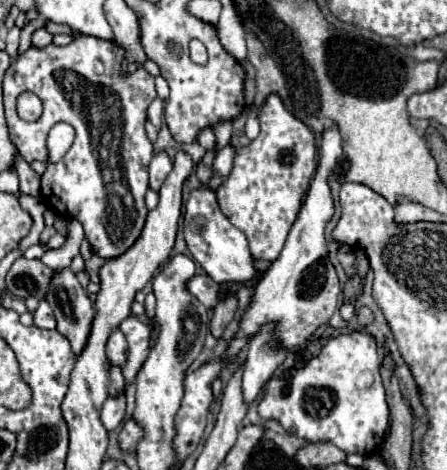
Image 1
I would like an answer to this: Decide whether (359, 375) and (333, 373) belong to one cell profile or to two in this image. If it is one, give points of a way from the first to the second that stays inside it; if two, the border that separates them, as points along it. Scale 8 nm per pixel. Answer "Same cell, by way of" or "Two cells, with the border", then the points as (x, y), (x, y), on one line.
Same cell, by way of (346, 373)

